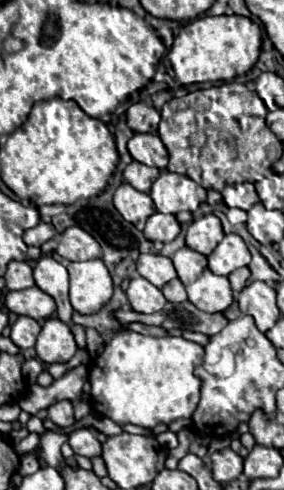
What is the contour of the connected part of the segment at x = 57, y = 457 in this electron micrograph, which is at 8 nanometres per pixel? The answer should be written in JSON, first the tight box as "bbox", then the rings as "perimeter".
{"bbox":[38,430,68,466],"perimeter":[[[44,430],[40,434],[40,452],[38,458],[48,466],[62,466],[64,458],[60,454],[60,446],[68,440],[68,434],[56,432],[56,430]]]}

